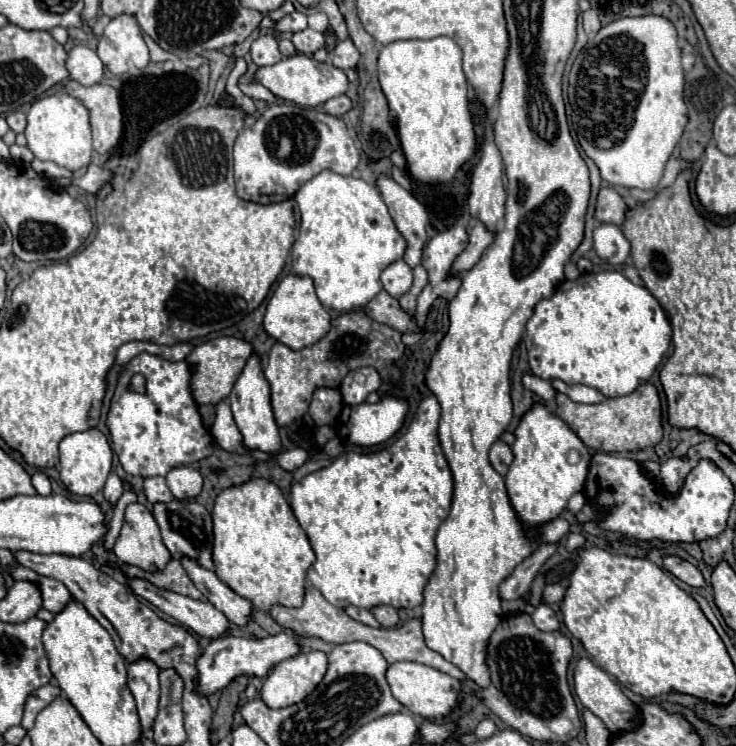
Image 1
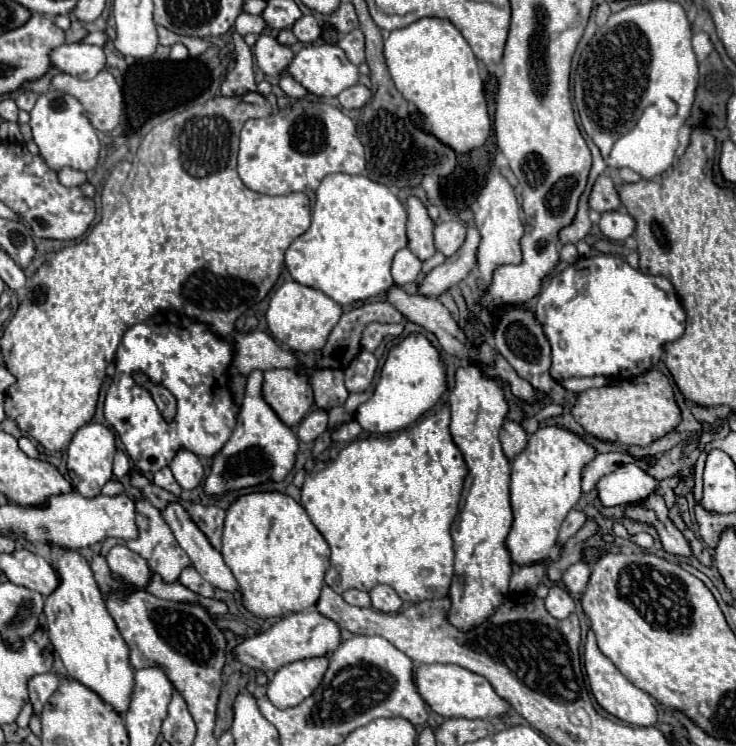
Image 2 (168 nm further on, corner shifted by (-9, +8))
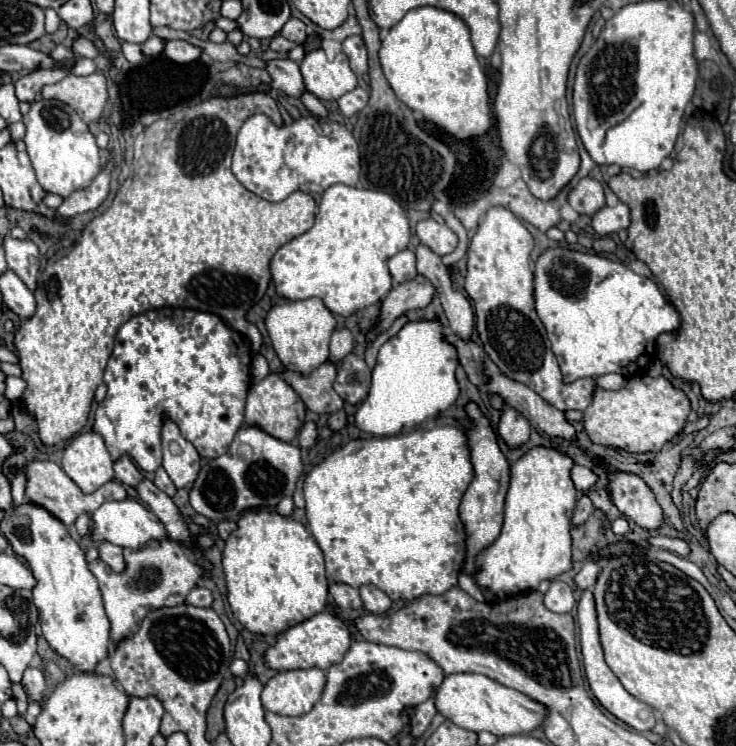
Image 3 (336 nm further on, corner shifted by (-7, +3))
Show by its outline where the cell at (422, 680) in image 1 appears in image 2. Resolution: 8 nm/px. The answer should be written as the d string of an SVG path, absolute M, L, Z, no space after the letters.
M415 665L413 679L423 701L445 719L449 717L465 717L465 719L489 719L507 713L511 707L505 699L501 699L489 685L489 681L477 673L471 673L459 665Z

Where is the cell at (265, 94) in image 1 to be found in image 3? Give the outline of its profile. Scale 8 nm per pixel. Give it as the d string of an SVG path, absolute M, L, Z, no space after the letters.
M303 94L301 96L301 100L303 100L303 104L315 114L315 116L321 116L321 118L327 118L329 116L329 112L327 112L327 108L313 96L313 94Z

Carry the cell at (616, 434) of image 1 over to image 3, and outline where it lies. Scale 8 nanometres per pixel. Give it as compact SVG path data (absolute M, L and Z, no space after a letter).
M635 376L621 390L609 392L603 388L595 388L593 402L585 410L585 430L595 444L615 446L627 452L659 452L665 444L669 444L687 422L691 412L691 402L685 392L677 390L667 378L651 378L651 376Z

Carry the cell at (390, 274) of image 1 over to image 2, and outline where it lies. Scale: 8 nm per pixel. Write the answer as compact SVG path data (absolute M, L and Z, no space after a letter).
M401 249L401 251L397 251L397 255L393 259L391 275L397 285L413 283L421 275L421 261L409 249Z

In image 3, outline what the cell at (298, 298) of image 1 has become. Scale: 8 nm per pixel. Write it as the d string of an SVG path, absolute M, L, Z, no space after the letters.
M307 298L299 302L285 302L281 306L273 306L265 318L265 326L281 364L291 372L309 376L317 366L327 362L329 340L337 322L321 302L321 298Z

